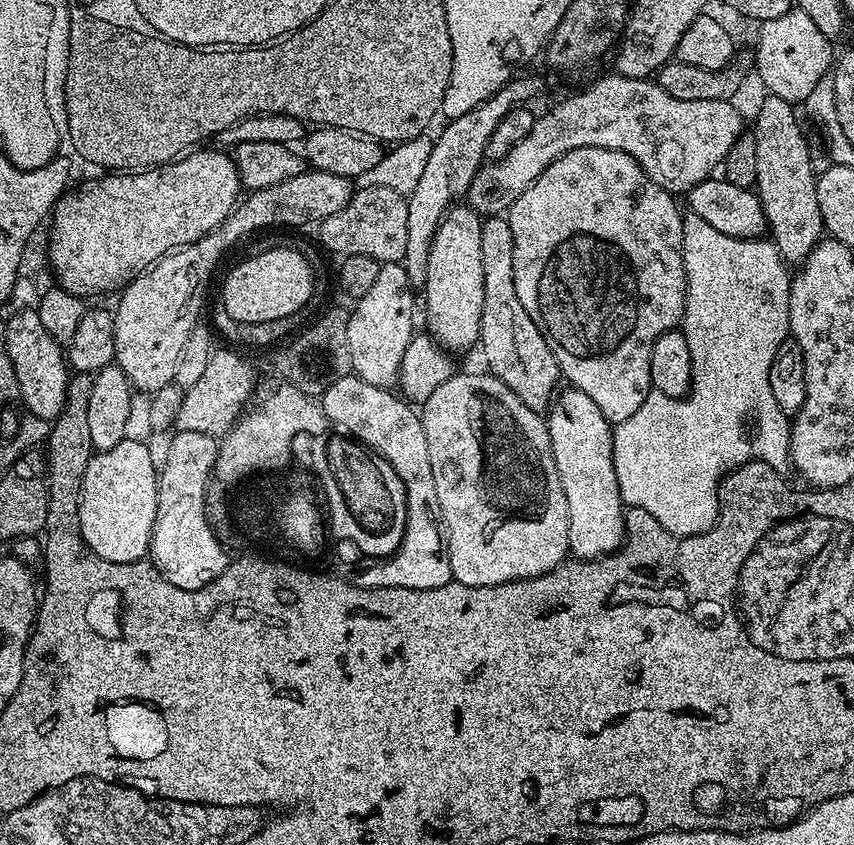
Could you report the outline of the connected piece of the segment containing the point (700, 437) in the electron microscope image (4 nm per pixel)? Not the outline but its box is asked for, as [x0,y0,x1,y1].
[612,211,792,536]

